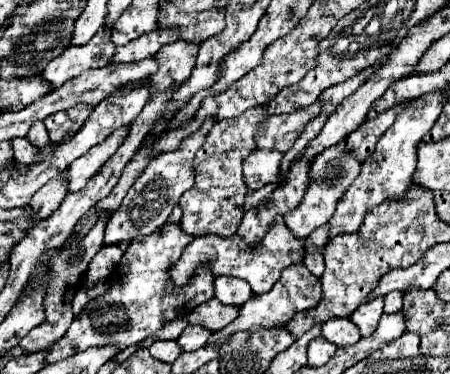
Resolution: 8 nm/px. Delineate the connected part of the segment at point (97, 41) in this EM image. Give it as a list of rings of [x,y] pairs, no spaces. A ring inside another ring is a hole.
[[[108,29],[98,31],[92,37],[92,41],[88,41],[86,45],[80,45],[80,47],[72,45],[72,49],[68,49],[68,53],[62,53],[60,57],[52,59],[40,77],[54,91],[60,85],[64,85],[66,81],[78,77],[86,69],[96,69],[96,67],[108,65],[114,51],[116,51],[116,45],[110,39],[110,31]]]

